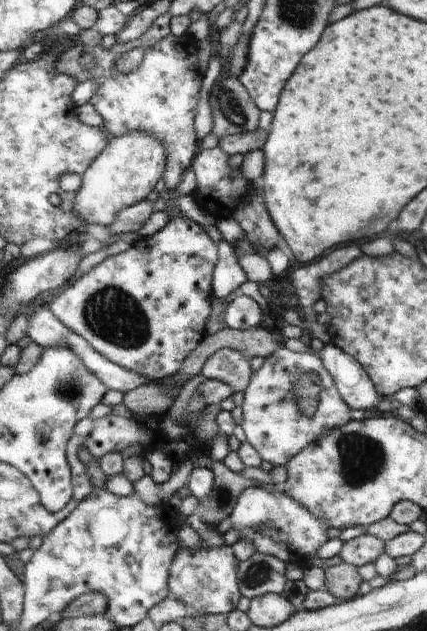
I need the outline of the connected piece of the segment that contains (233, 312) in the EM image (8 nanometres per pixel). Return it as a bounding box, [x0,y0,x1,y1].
[223,296,261,330]

